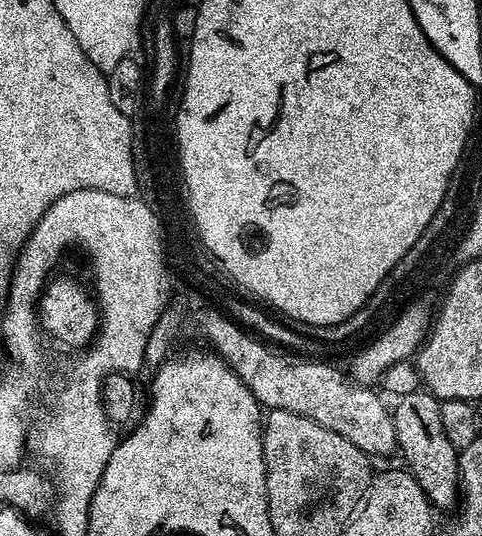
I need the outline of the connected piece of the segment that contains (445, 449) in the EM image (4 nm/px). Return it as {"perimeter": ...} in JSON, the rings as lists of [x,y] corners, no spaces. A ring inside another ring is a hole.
{"perimeter":[[[421,388],[410,394],[400,395],[396,402],[397,407],[393,406],[391,413],[397,433],[397,450],[405,457],[404,465],[419,484],[419,488],[423,488],[423,492],[429,497],[430,506],[438,511],[445,510],[459,498],[459,451],[453,447],[451,440],[447,440],[447,432],[443,432],[441,402]]]}

